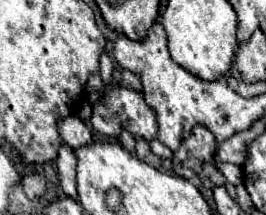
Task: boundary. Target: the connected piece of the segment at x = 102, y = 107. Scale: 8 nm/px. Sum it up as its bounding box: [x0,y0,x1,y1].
[90,85,158,141]

